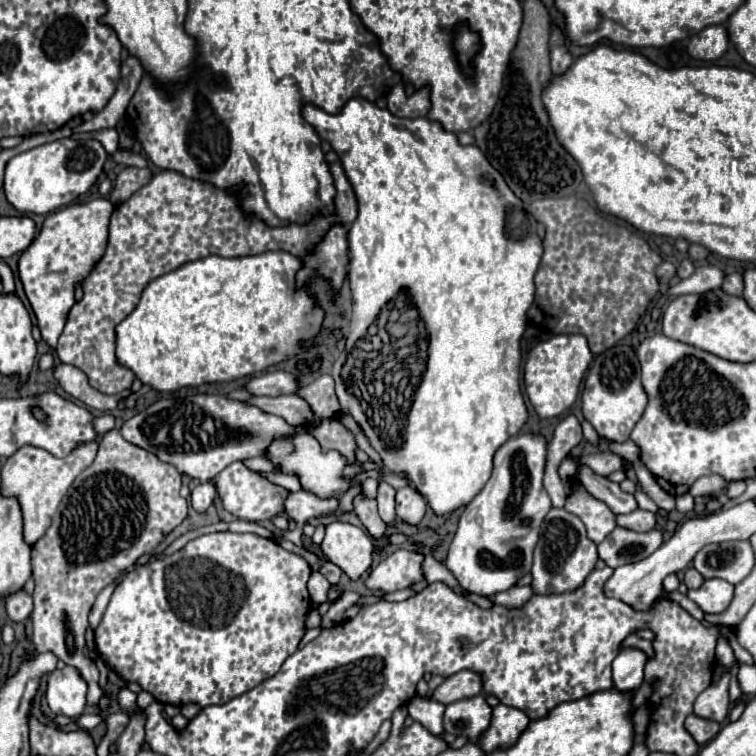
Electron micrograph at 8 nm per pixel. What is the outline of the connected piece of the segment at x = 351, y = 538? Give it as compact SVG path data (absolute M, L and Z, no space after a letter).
M332 521L326 525L326 535L320 543L320 549L350 579L360 579L362 573L370 569L374 541L364 529L352 523Z

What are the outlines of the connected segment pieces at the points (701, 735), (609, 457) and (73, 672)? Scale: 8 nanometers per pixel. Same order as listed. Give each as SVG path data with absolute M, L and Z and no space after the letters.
M688 715L684 727L694 737L694 741L698 745L704 745L704 743L712 741L716 737L716 733L720 731L720 725L716 721L708 721L708 719L702 719L698 715Z
M596 451L596 453L592 453L592 455L586 455L586 457L582 457L582 463L584 465L588 465L590 469L594 469L598 475L608 475L608 473L612 473L612 471L616 471L616 469L622 469L622 463L624 459L620 457L620 455L614 455L614 453L610 453L610 451Z
M66 665L64 669L50 673L46 685L46 701L54 715L78 719L86 707L86 689L88 685L78 669Z

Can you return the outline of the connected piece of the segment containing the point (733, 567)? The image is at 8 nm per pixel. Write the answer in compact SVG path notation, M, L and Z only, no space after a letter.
M726 541L722 545L702 547L692 563L702 577L718 577L736 585L750 575L754 567L754 551L750 541Z

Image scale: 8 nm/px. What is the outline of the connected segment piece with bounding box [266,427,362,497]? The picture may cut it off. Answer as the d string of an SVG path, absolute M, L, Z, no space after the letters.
M296 427L296 435L292 439L274 441L266 457L278 463L282 473L298 475L302 487L318 497L340 497L344 491L348 491L354 485L350 477L362 469L360 465L346 465L346 459L338 451L322 453L318 441L304 427Z

